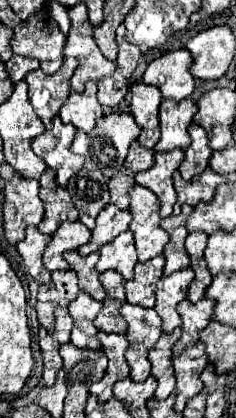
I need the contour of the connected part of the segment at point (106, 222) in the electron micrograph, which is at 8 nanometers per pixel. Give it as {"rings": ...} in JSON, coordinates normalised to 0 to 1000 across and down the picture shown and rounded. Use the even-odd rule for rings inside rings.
{"rings":[[[462,486],[411,519],[411,543],[386,553],[386,577],[352,591],[335,591],[326,605],[377,610],[419,600],[436,586],[470,581],[504,557],[521,557],[547,543],[547,505],[538,500],[496,500],[479,486]]]}

